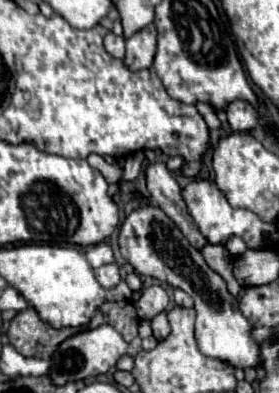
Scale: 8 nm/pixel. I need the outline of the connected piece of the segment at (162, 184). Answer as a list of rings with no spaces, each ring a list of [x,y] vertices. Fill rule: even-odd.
[[[165,163],[147,165],[145,177],[147,177],[147,189],[153,201],[165,211],[165,215],[169,215],[169,219],[173,219],[173,223],[181,229],[185,239],[195,249],[201,249],[207,243],[207,239],[201,235],[193,219],[189,217],[185,201],[181,199],[181,187],[175,181],[173,173],[167,169],[167,165]]]

